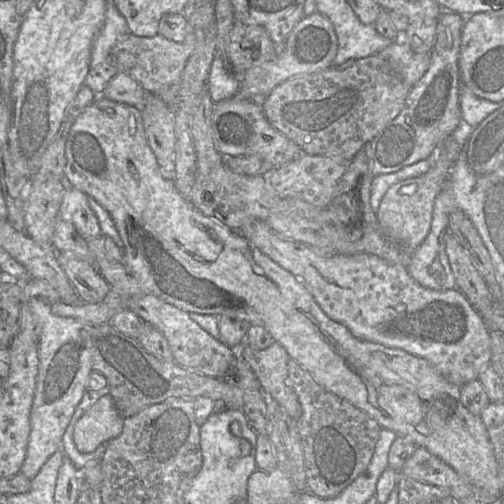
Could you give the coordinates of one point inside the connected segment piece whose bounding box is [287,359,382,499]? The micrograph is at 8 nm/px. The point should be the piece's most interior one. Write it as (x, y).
(338, 439)

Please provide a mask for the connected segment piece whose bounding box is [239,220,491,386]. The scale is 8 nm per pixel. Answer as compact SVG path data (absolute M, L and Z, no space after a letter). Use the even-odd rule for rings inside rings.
M250 220L245 223L239 231L253 246L258 248L265 255L270 257L273 261L279 264L282 268L292 273L295 277L301 280L309 292L312 294L321 309L333 320L346 326L357 338L378 343L390 348L402 349L408 353L414 354L421 358L424 358L430 362L446 379L452 384L459 386L465 383L478 379L481 370L490 364L491 360L491 340L489 335L489 329L484 323L482 317L473 308L466 296L458 289L452 288L448 290L436 291L425 288L416 282L408 272L408 266L400 264L390 263L378 256L360 253L354 255L323 255L309 246L287 239L277 233L275 233L266 223L260 220Z

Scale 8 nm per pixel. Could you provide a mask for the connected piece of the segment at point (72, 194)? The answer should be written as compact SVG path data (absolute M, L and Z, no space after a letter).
M74 187L64 190L59 218L71 223L83 238L102 236L97 217L89 206L88 195Z

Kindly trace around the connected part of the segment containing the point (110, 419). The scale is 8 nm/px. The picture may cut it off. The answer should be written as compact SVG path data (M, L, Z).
M111 395L102 396L75 424L73 441L77 450L81 453L93 452L103 442L116 438L123 429L124 419Z

